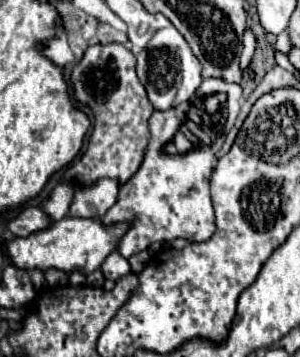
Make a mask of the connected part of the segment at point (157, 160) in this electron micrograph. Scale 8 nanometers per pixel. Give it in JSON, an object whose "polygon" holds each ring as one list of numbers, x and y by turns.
{"polygon":[[208,78,202,82,202,86,196,92,196,98,204,100,212,94,226,94,226,102,220,104,222,110,222,120,200,120,200,126,196,128,198,132,194,134,194,148,188,152,178,152,174,146,174,134,182,128,188,126,188,112,192,108,192,102,184,102,176,106,174,110,166,112,154,112,150,118,150,144,146,148,144,162,140,170,120,186,118,190,118,200,116,204,104,214,102,224,112,226,116,222,130,222,126,234,120,238,116,250,124,256,130,258,138,254,140,250,146,250,154,242,168,242,174,238,188,238,190,242,206,242,214,230,214,210,210,202,210,174,212,166,216,160,216,152,222,148,226,134,234,126,234,120,240,112,240,98,242,98,242,88,238,84,228,84,220,78]]}

